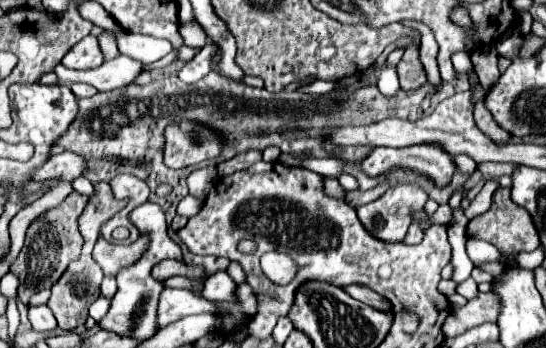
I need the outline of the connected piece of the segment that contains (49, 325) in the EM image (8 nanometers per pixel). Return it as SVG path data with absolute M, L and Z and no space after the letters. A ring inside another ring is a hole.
M47 304L43 306L29 306L29 322L35 330L45 332L45 330L53 330L57 326L53 312L49 310Z

